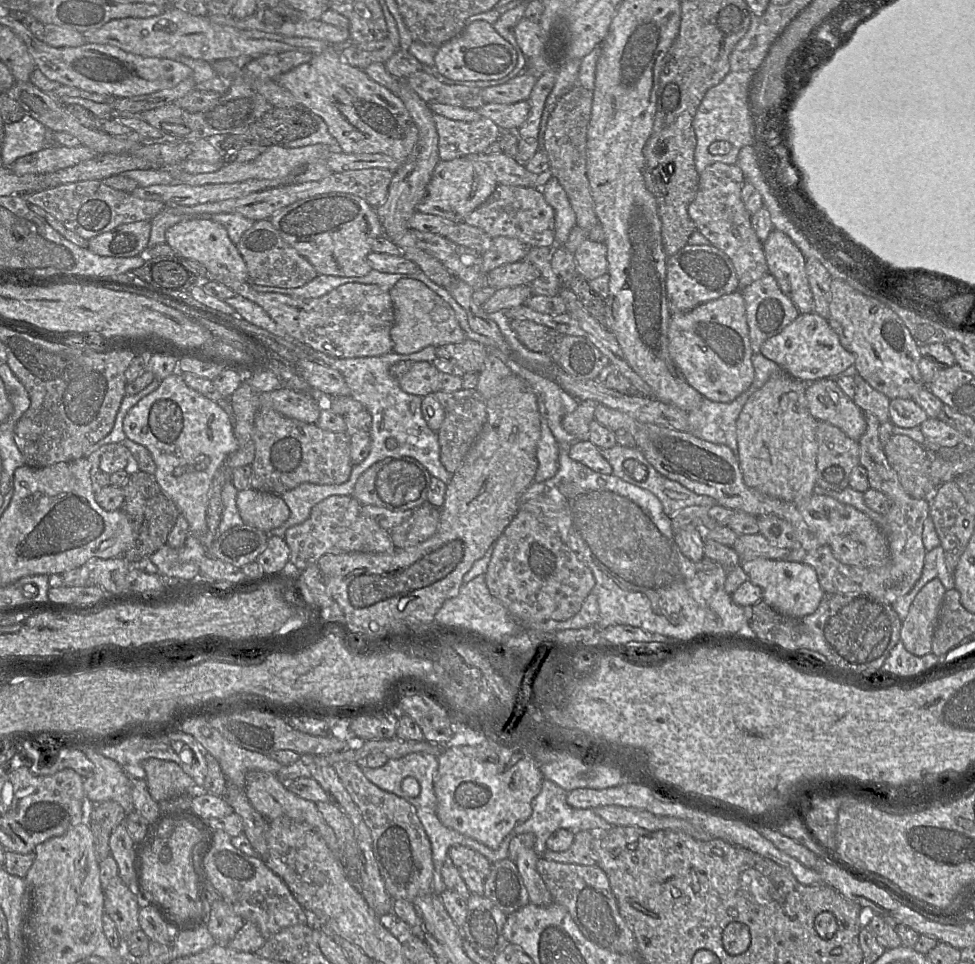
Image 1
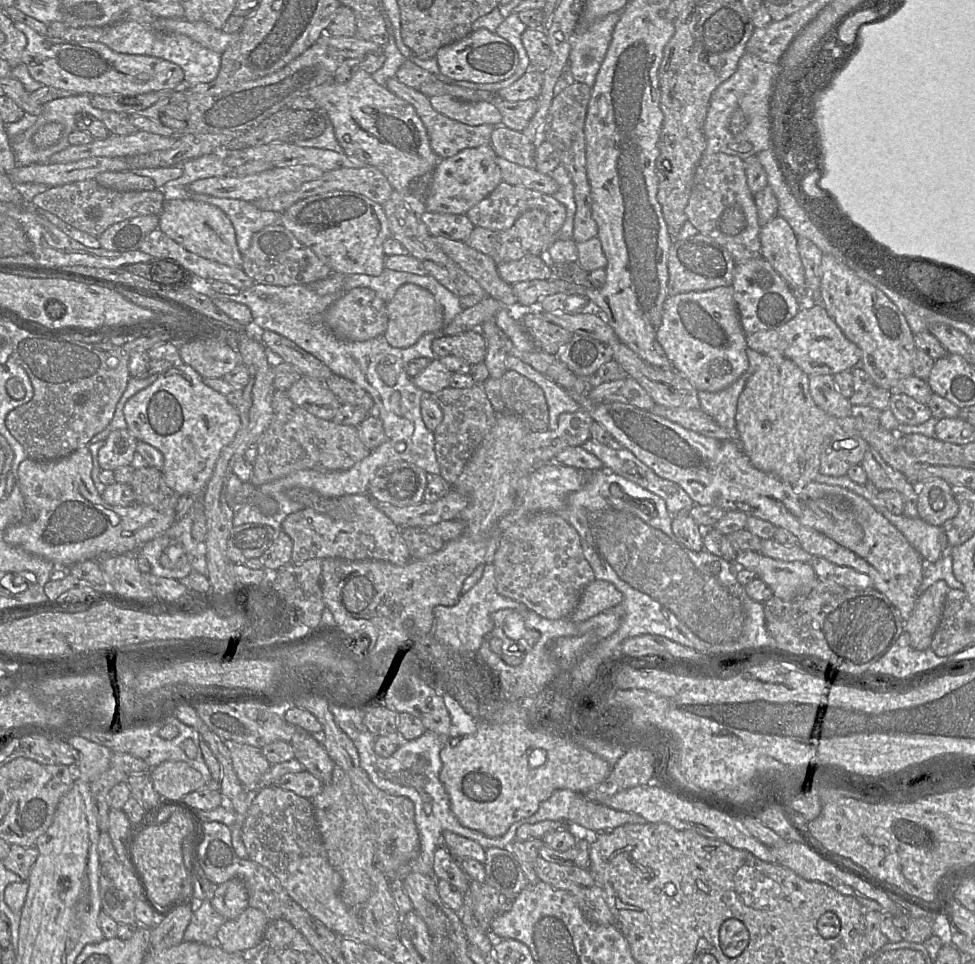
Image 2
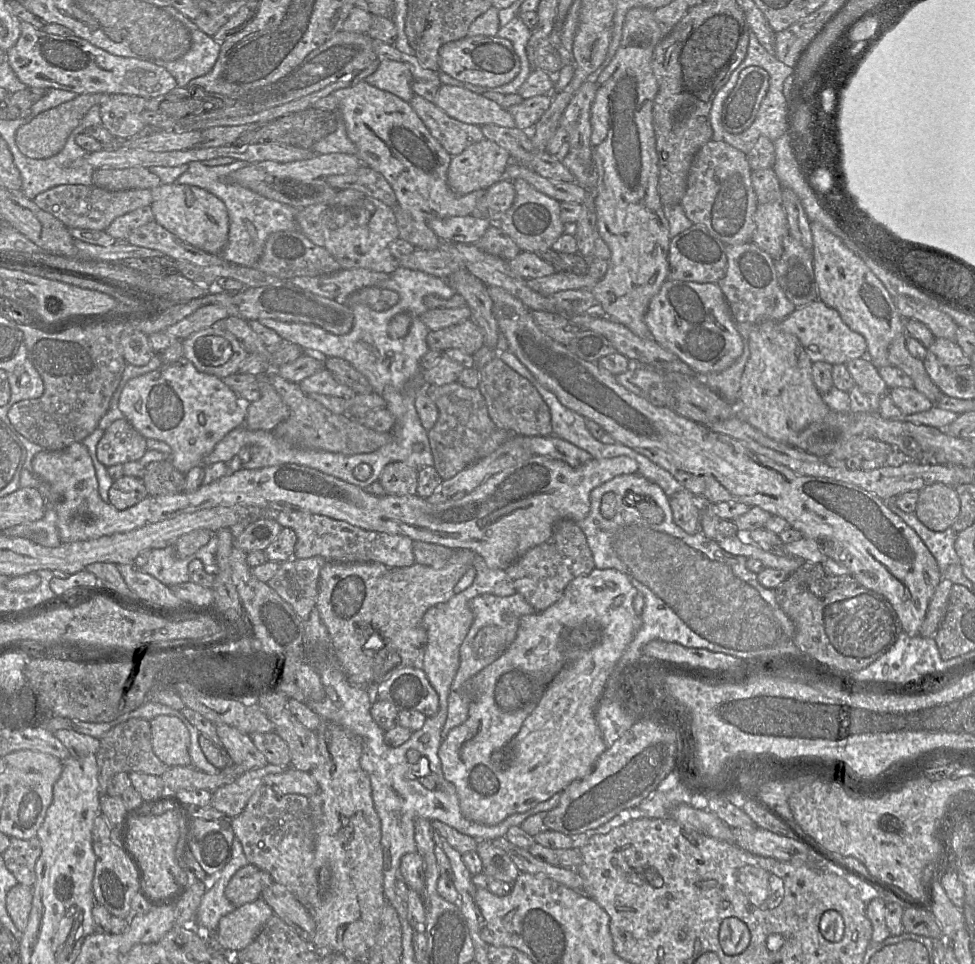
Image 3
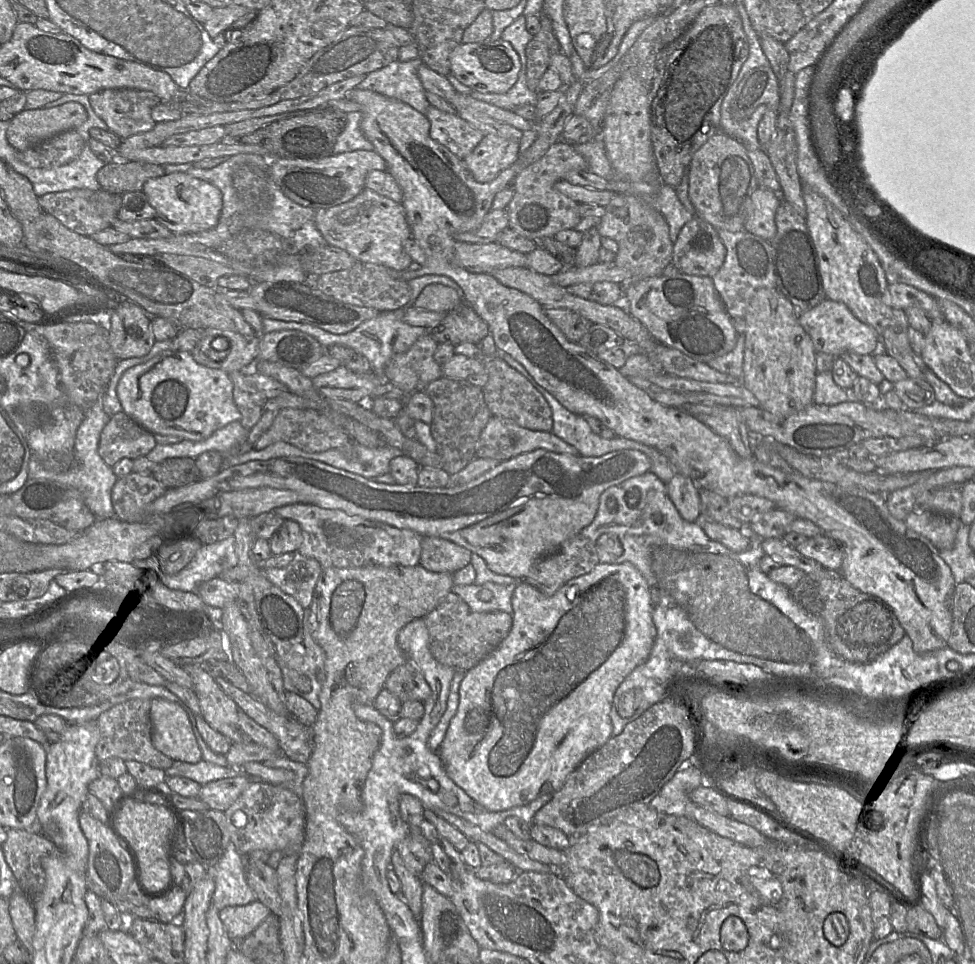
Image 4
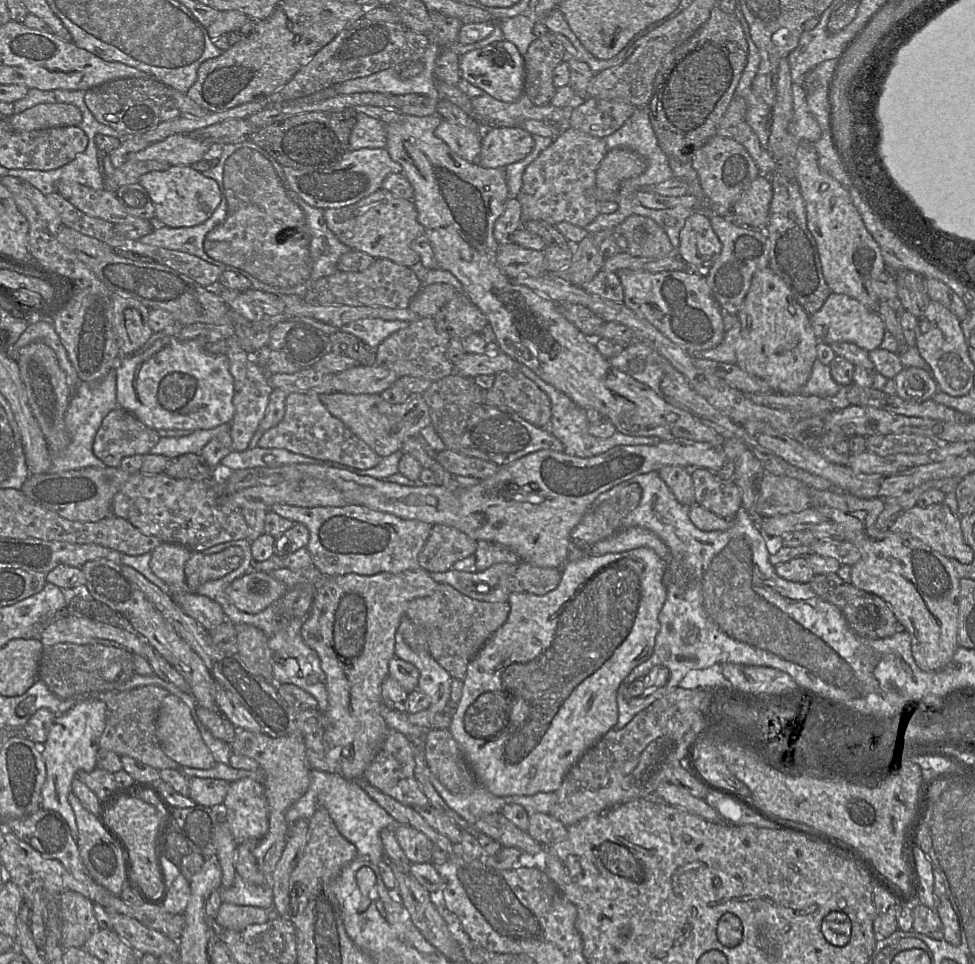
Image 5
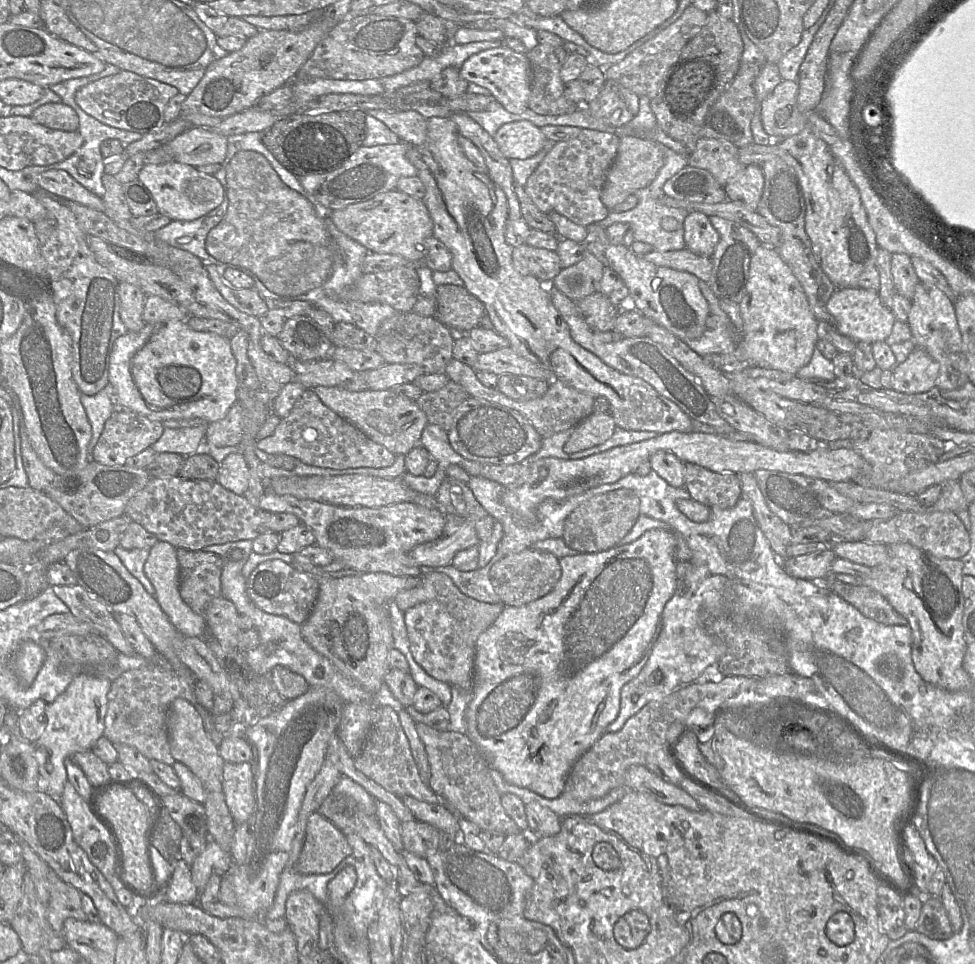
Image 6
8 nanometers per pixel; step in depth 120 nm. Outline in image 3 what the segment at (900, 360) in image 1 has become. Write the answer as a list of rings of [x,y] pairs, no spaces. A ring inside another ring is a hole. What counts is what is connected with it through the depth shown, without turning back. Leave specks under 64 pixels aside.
[[[811,222],[810,228],[819,300],[835,309],[851,330],[865,338],[867,358],[877,369],[891,365],[888,360],[889,346],[897,335],[905,331],[905,320],[899,314],[890,293],[864,261],[846,247],[840,238],[818,222]]]

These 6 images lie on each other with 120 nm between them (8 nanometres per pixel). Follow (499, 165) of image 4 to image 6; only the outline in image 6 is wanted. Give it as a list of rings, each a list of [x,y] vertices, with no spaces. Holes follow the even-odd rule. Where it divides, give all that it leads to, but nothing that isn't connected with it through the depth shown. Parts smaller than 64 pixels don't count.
[[[526,120],[502,125],[493,138],[501,153],[509,160],[533,157],[547,141],[540,128]]]

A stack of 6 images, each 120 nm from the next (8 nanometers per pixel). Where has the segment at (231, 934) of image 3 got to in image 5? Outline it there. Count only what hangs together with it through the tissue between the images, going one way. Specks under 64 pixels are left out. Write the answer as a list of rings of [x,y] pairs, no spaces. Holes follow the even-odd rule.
[[[223,902],[217,914],[216,925],[219,929],[241,931],[249,925],[267,921],[268,910],[264,908]]]

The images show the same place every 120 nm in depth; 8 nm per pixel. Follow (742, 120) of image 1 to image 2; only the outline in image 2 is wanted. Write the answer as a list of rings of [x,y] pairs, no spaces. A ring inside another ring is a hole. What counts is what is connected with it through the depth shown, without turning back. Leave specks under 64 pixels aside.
[[[746,52],[742,55],[734,74],[721,83],[711,95],[704,123],[704,135],[707,144],[704,155],[723,152],[737,156],[744,161],[757,155],[760,151],[770,148],[768,100],[778,69],[778,64],[764,62],[754,54]],[[736,108],[740,108],[744,112],[748,123],[742,133],[733,135],[728,129],[728,124],[729,117]],[[744,141],[751,144],[751,150],[748,152],[740,153],[729,147],[730,144]]]

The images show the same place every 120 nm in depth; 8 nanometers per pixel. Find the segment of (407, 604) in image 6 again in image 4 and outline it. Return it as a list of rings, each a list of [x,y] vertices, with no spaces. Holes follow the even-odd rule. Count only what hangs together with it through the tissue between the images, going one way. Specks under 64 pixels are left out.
[[[452,591],[439,603],[439,605],[424,618],[425,624],[429,632],[429,649],[433,657],[441,664],[454,668],[459,671],[468,671],[485,659],[489,654],[491,654],[507,637],[512,627],[512,616],[503,611],[485,612],[478,613],[472,611],[469,606],[459,597],[459,595],[453,593]]]

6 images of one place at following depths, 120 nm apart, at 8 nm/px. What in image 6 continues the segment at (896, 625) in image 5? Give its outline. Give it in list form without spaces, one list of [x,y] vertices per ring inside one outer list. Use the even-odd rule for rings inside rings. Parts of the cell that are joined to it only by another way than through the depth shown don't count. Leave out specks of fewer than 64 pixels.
[[[831,573],[822,582],[870,619],[885,625],[909,625],[908,620],[898,613],[885,597],[868,586],[843,583],[834,579],[834,574]]]

